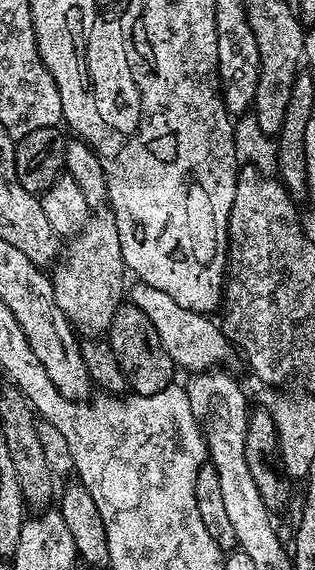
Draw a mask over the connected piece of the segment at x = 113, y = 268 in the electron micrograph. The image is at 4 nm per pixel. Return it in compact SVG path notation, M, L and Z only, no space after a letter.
M110 209L93 210L80 231L67 240L58 262L50 271L54 297L68 322L81 336L100 337L107 332L126 295L124 275L122 241L118 241L114 213Z

